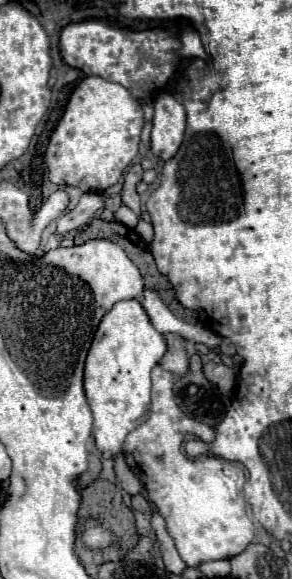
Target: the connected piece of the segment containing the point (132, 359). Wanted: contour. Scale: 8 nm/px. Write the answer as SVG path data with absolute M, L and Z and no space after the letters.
M139 300L117 302L101 320L91 342L85 362L85 396L93 412L93 436L103 458L121 454L125 436L137 428L149 412L151 378L149 372L159 364L167 350L163 334L159 334L145 314Z

